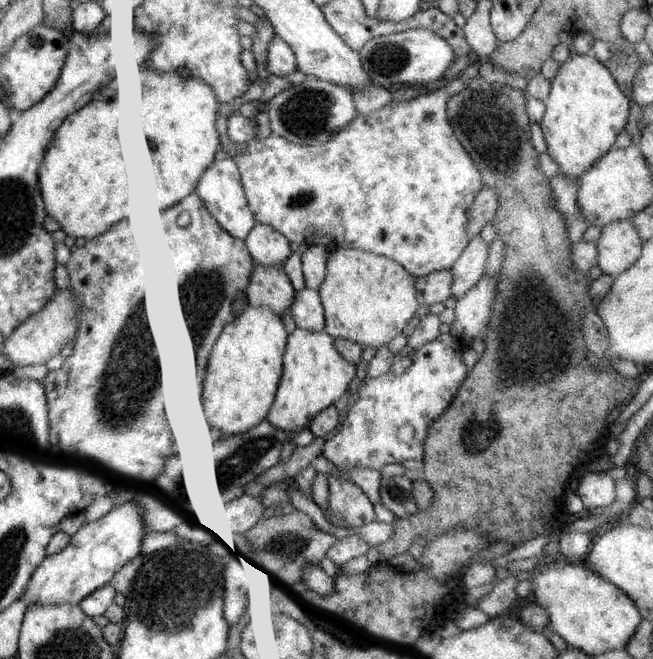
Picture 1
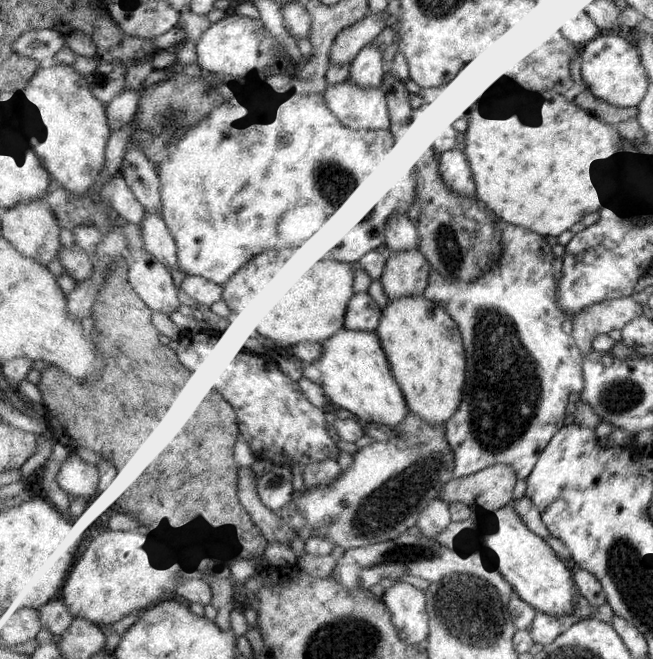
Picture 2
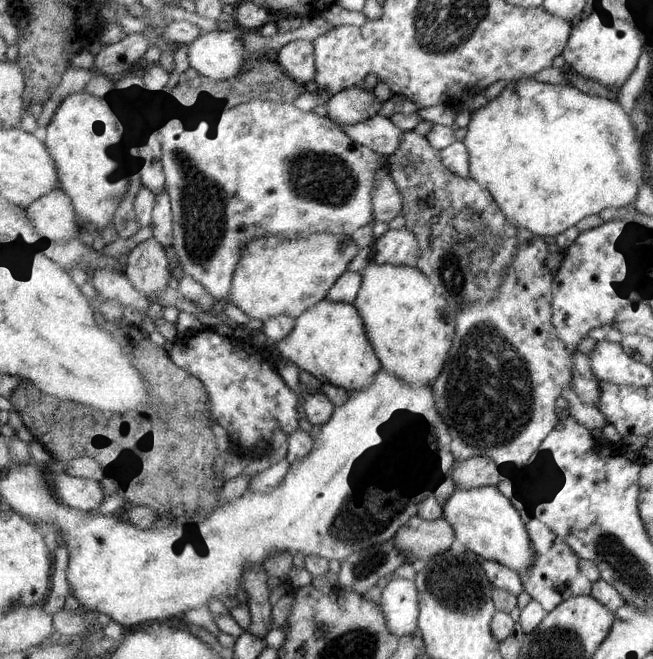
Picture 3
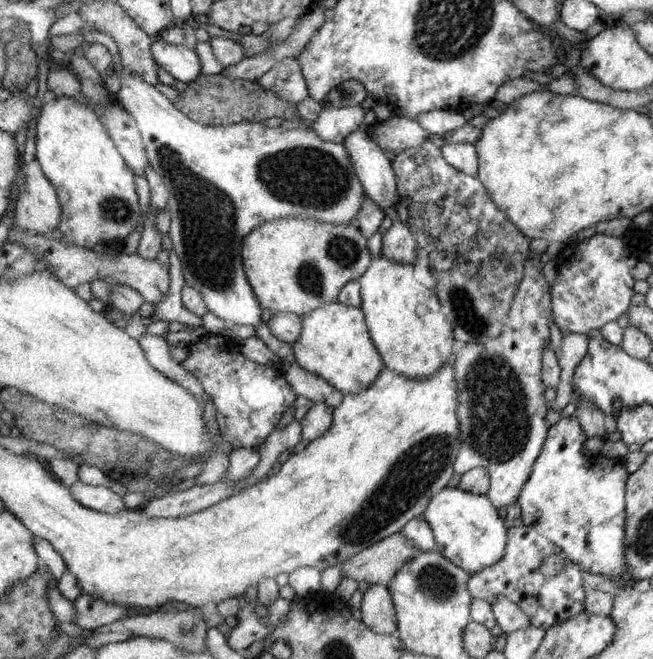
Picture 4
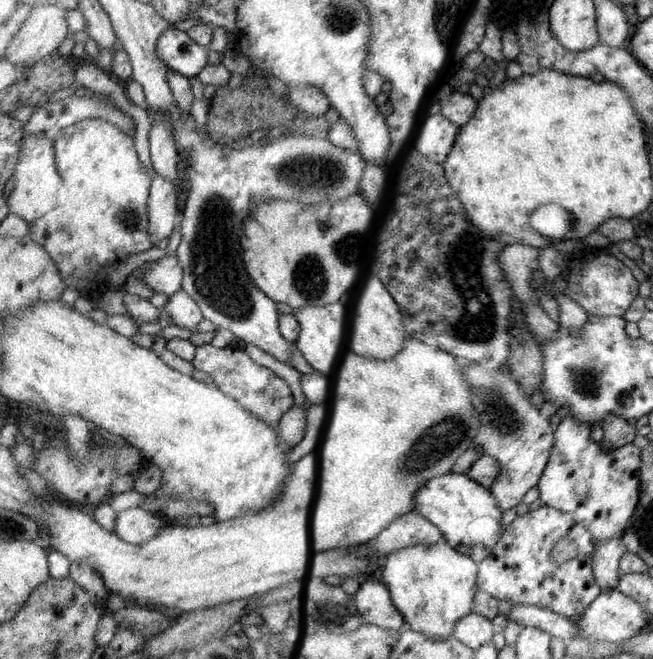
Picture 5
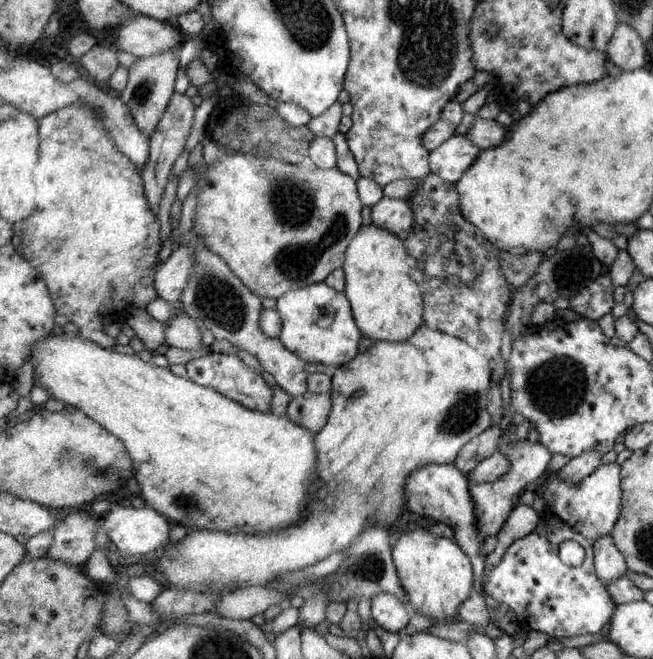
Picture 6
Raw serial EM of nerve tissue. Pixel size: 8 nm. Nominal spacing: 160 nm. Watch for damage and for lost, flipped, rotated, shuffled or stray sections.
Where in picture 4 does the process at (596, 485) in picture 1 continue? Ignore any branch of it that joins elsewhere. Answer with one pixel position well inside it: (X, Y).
(104, 500)

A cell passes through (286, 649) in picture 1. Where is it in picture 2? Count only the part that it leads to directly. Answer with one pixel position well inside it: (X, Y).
(408, 605)

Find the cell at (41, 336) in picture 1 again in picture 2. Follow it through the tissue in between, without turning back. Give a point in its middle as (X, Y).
(613, 314)

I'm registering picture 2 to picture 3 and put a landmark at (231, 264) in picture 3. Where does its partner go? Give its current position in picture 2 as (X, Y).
(233, 269)

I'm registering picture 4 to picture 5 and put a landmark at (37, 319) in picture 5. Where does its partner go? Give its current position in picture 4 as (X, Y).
(39, 312)

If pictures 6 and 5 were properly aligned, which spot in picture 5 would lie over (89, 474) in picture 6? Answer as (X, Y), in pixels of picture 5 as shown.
(104, 484)

